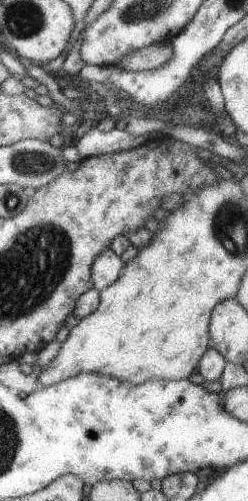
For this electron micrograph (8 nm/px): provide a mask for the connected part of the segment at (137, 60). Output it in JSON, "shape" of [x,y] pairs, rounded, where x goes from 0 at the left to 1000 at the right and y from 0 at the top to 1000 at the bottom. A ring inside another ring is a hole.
{"shape":[[[621,86],[605,92],[552,98],[544,106],[528,106],[520,114],[504,110],[464,134],[496,138],[496,142],[577,142],[613,140],[657,130],[673,118],[702,108],[694,86]]]}

